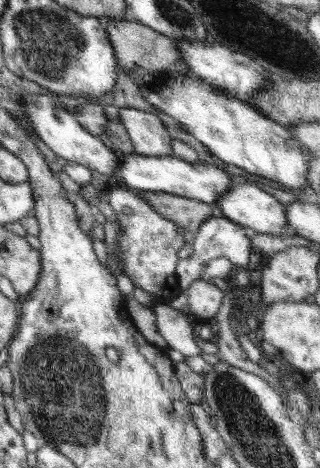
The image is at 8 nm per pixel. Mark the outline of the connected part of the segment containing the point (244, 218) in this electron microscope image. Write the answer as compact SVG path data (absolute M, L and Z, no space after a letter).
M235 184L214 205L218 213L261 234L280 236L288 230L284 203L253 184Z

